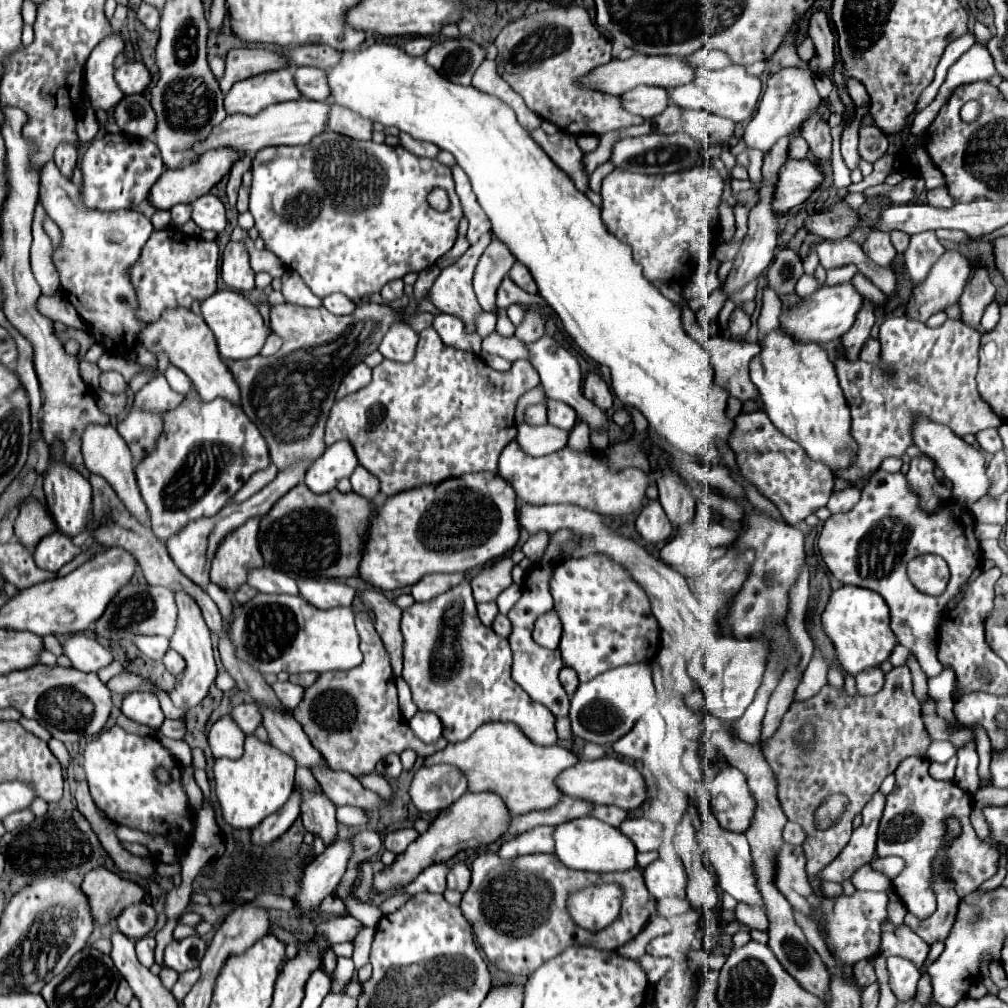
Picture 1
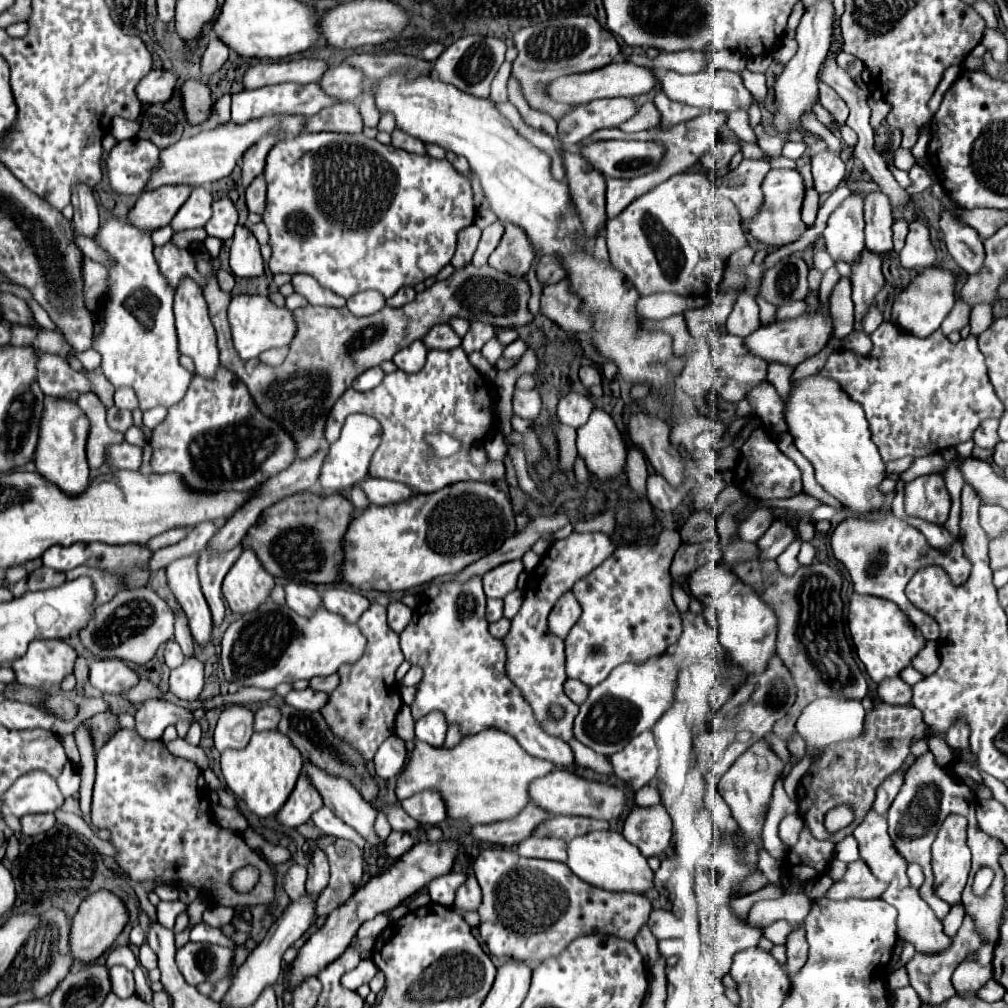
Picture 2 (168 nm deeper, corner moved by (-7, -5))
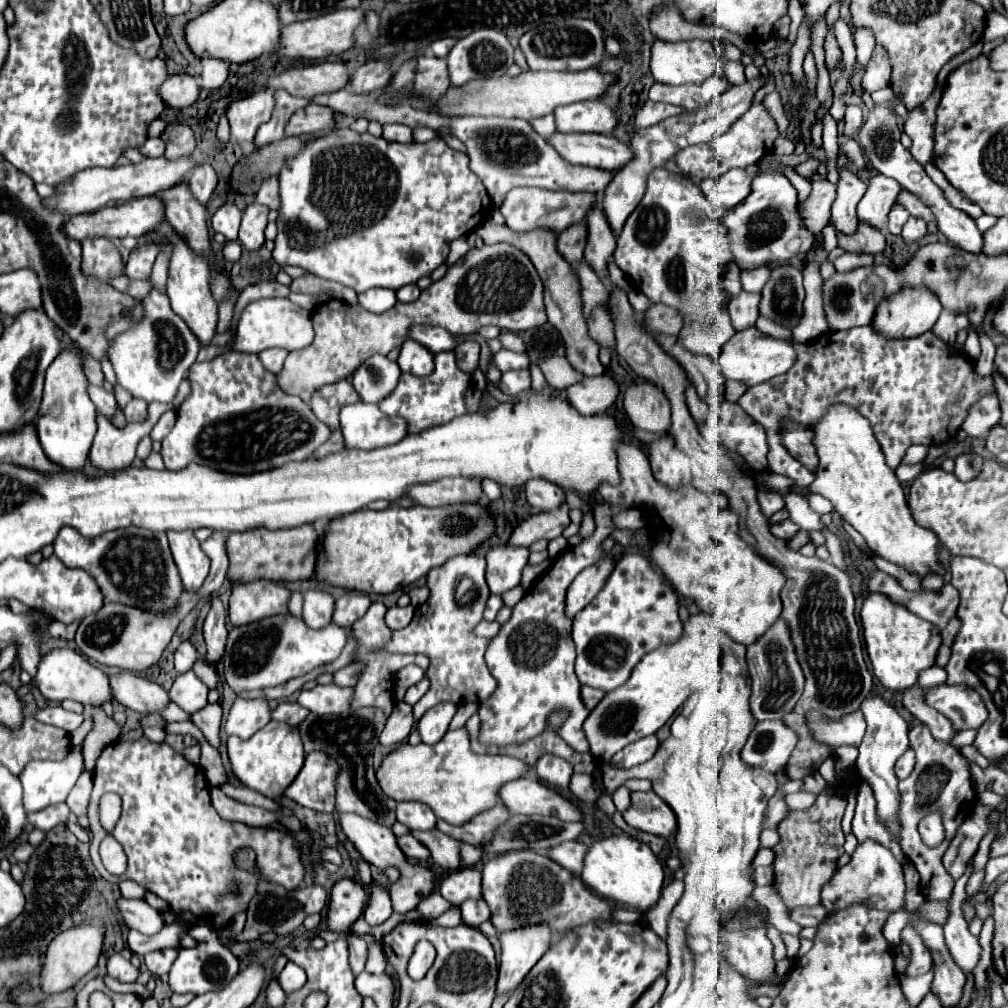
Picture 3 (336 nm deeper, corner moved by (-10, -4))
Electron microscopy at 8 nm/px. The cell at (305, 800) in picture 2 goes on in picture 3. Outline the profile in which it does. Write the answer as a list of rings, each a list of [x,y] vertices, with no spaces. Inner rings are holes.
[[[311,751],[305,757],[305,765],[299,777],[285,789],[285,795],[295,803],[321,813],[335,811],[335,781],[337,761],[323,751]]]

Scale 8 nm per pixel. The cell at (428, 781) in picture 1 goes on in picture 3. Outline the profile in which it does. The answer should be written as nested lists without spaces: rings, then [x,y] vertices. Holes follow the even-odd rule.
[[[399,803],[397,805],[397,817],[399,823],[407,825],[409,829],[419,829],[419,831],[429,831],[435,827],[437,819],[433,811],[423,805],[423,803]]]

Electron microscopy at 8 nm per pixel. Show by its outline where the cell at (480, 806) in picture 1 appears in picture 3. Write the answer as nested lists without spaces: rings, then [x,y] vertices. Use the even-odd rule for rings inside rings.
[[[339,879],[331,889],[327,925],[331,931],[349,931],[349,925],[361,915],[369,895],[355,879]]]

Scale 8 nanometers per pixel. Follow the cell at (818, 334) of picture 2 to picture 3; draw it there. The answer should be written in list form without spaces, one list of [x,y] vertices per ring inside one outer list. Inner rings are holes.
[[[747,327],[743,331],[737,331],[725,345],[721,357],[717,359],[719,371],[723,379],[735,379],[741,381],[745,387],[753,387],[759,383],[765,383],[777,375],[783,375],[793,367],[795,363],[795,349],[791,343],[785,343],[781,339],[773,339],[769,335],[759,333],[757,327]]]

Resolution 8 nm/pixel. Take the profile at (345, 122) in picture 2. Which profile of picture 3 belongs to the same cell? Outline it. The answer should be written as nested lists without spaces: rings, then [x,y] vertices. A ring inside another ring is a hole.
[[[311,103],[305,109],[297,109],[287,125],[285,125],[285,135],[303,135],[303,133],[315,133],[325,129],[327,125],[331,125],[333,119],[333,111],[325,105],[317,105]]]

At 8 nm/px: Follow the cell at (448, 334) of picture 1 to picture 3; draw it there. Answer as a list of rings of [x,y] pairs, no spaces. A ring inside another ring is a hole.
[[[413,325],[409,329],[409,339],[425,345],[431,353],[441,353],[441,351],[453,351],[457,347],[453,335],[445,329],[437,327],[425,327],[425,325]]]

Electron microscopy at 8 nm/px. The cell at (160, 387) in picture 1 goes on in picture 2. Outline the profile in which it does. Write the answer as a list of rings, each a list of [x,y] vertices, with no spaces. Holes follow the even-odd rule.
[[[154,406],[152,410],[146,410],[146,412],[144,412],[144,426],[152,430],[152,428],[158,426],[158,422],[166,416],[166,412],[168,412],[166,406]]]

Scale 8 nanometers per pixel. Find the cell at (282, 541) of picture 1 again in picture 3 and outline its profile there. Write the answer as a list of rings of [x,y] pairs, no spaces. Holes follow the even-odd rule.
[[[301,525],[295,529],[253,529],[243,533],[229,533],[225,549],[229,555],[229,579],[235,581],[303,581],[315,573],[315,543],[319,533],[313,525]]]

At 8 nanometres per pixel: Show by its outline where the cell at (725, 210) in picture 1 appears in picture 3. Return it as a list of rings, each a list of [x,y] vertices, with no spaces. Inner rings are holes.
[[[757,267],[751,271],[741,271],[743,289],[759,293],[763,289],[763,285],[769,281],[769,275],[771,275],[771,267]]]

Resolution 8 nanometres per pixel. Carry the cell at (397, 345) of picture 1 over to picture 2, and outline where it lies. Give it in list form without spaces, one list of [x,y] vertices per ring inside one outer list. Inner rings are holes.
[[[418,340],[418,342],[412,342],[410,346],[398,350],[398,354],[394,354],[392,362],[404,372],[420,372],[426,362],[426,352],[428,350],[426,350],[424,342]]]

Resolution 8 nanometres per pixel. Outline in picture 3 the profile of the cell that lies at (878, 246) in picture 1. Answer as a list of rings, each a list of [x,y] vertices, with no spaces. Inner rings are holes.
[[[881,173],[873,175],[867,183],[867,193],[859,201],[857,215],[869,225],[885,231],[887,213],[895,205],[899,191],[901,191],[901,185],[895,179],[889,179]]]

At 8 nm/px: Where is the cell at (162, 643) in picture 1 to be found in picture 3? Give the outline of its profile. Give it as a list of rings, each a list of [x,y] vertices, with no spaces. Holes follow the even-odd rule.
[[[189,641],[181,643],[179,649],[175,651],[175,669],[179,673],[185,673],[195,665],[195,661],[197,661],[197,649]]]

